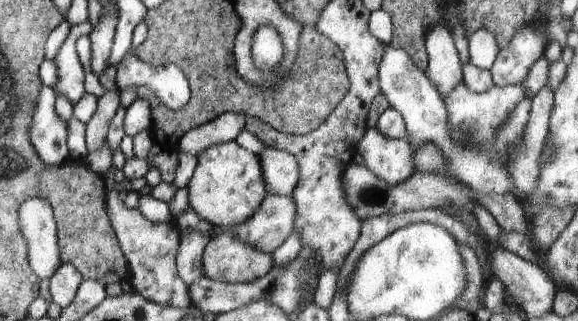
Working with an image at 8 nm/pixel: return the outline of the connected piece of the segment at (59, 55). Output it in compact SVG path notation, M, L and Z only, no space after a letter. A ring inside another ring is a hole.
M89 22L71 27L68 36L53 58L57 68L58 80L52 90L55 92L56 99L66 98L72 106L76 106L86 93L84 91L84 70L79 61L75 44L81 36L89 36L91 30Z

